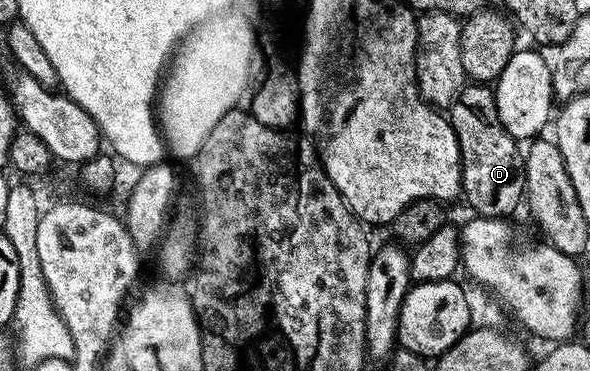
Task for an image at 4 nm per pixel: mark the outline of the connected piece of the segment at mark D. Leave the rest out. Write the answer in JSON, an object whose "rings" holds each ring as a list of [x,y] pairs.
{"rings":[[[467,84],[450,105],[448,117],[460,144],[462,194],[475,215],[508,218],[525,197],[526,167],[519,143],[500,124],[493,89],[486,84]]]}

